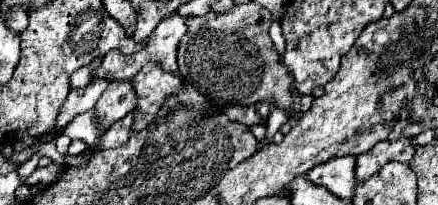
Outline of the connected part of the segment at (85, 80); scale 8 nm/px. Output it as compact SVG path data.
M95 59L89 67L83 67L81 71L75 71L73 73L73 77L71 77L71 91L73 89L81 89L81 87L87 87L91 81L91 73L89 71L93 71L95 67L97 67L97 63L101 63L101 59Z

